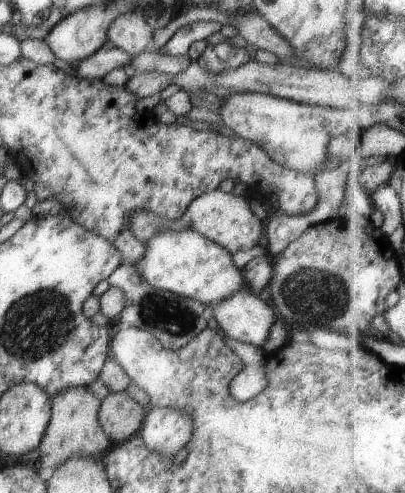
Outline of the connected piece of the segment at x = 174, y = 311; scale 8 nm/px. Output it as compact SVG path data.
M121 264L110 276L108 282L124 292L125 307L120 314L122 326L132 326L140 330L147 330L157 337L168 350L177 351L186 346L195 336L207 327L204 318L206 306L198 300L184 298L174 292L160 290L148 284L136 270L135 265Z

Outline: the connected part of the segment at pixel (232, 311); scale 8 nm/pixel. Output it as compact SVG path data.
M247 286L211 307L224 337L258 348L266 344L270 328L278 317L266 296L256 296Z

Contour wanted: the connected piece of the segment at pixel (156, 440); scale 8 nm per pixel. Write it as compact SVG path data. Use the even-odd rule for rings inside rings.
M155 408L145 413L138 435L148 450L156 454L176 455L192 438L192 416L176 408Z

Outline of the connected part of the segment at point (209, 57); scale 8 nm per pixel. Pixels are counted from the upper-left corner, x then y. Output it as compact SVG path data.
M225 40L216 45L206 46L204 52L198 57L202 70L208 72L224 72L228 68L238 68L250 62L252 54L248 54L244 47L232 46L230 40Z

